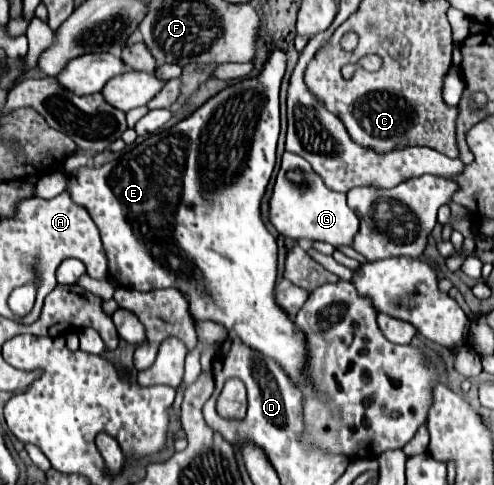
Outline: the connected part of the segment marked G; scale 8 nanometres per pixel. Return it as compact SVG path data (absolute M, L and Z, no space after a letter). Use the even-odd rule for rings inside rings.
M291 152L283 154L283 162L269 198L269 220L279 234L293 240L323 240L333 246L351 246L359 230L357 214L347 206L345 194L329 190L323 180L313 172L311 164Z

